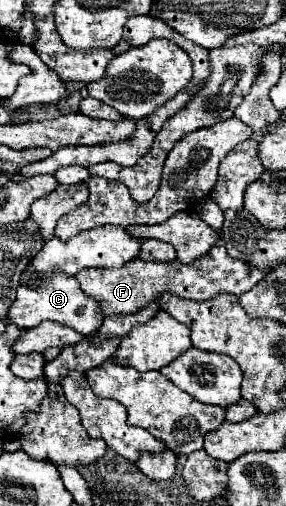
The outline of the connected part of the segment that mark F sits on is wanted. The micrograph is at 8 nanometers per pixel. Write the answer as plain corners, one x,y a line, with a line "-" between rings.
215,244
207,254
203,254
191,264
177,262
177,274
171,262
145,262
141,258
135,258
127,262
123,268
85,268
75,278
81,290
85,292
85,296
99,302
103,316
117,316
117,314
125,316
143,310
163,294
175,294
177,298
195,300
195,302
205,302
221,292
241,296
247,290
251,290
251,286
259,282
263,276
265,274
261,270
247,266
237,258
231,258
223,244

